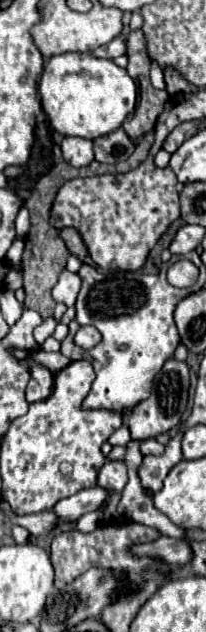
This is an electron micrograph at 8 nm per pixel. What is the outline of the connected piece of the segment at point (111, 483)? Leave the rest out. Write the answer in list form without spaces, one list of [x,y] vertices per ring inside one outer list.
[[[107,461],[99,469],[99,485],[107,489],[109,493],[113,491],[123,491],[127,485],[127,467],[123,461]]]

